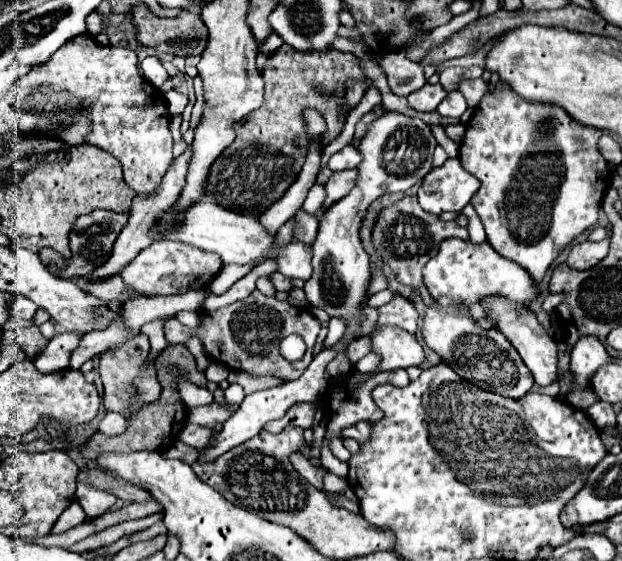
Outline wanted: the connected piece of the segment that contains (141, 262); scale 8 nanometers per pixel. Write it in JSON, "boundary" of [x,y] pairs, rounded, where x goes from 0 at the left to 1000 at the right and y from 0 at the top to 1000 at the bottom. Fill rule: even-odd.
{"boundary":[[[252,428],[243,439],[236,439],[236,446],[227,449],[207,474],[201,474],[201,481],[195,481],[195,496],[217,520],[272,528],[333,513],[346,488],[355,481],[355,474],[359,474],[355,460],[346,460],[346,453],[336,453],[317,439],[275,428]]]}

